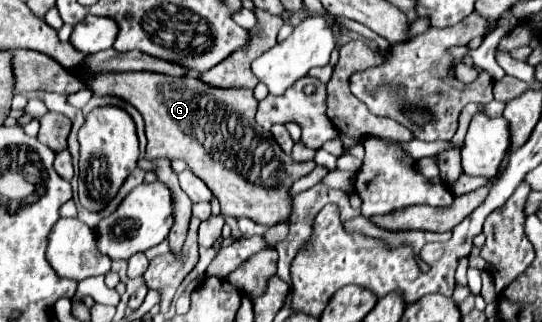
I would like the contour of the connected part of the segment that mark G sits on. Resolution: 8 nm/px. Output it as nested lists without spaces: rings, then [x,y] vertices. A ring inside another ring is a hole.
[[[137,71],[137,73],[101,73],[101,75],[87,75],[83,73],[83,77],[89,81],[89,87],[93,89],[95,95],[117,95],[117,97],[123,97],[127,103],[135,105],[143,119],[145,119],[145,135],[147,135],[147,159],[157,159],[157,157],[165,157],[165,159],[183,159],[189,169],[211,189],[211,193],[219,199],[221,203],[221,213],[223,215],[231,215],[231,217],[249,217],[253,219],[255,223],[261,223],[261,225],[277,225],[279,221],[287,219],[289,213],[291,213],[291,199],[287,195],[287,189],[291,187],[293,181],[297,181],[299,177],[305,177],[309,175],[313,169],[315,169],[315,161],[301,161],[301,163],[295,163],[291,159],[291,155],[283,153],[281,147],[273,141],[273,135],[265,129],[261,129],[257,123],[255,123],[255,113],[257,113],[257,101],[253,97],[253,91],[251,89],[213,89],[205,83],[201,83],[199,79],[193,79],[193,77],[169,77],[169,75],[161,75],[161,73],[145,73],[145,71]]]

